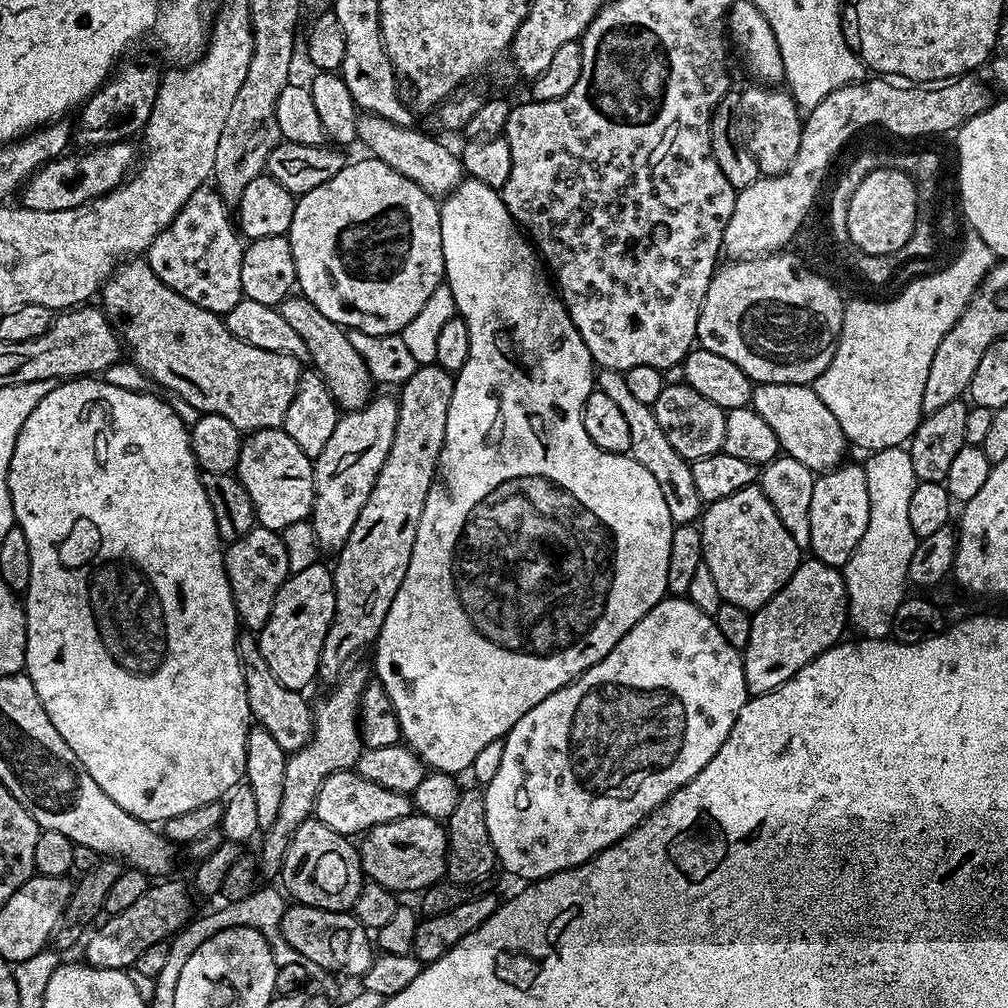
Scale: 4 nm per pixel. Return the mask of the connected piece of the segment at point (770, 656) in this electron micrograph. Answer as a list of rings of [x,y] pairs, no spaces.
[[[815,558],[801,559],[800,564],[794,570],[792,577],[786,582],[786,586],[782,586],[782,590],[778,590],[778,594],[774,594],[774,598],[770,598],[770,602],[766,602],[761,608],[755,609],[751,613],[752,625],[748,628],[748,645],[743,645],[742,655],[744,658],[744,677],[746,678],[746,686],[752,696],[760,696],[764,692],[772,692],[778,686],[782,686],[794,674],[798,674],[798,670],[802,670],[802,666],[809,664],[814,658],[818,658],[818,654],[822,654],[827,648],[841,643],[844,632],[844,624],[849,623],[848,619],[848,591],[844,585],[844,573],[841,569],[830,566],[826,562]]]

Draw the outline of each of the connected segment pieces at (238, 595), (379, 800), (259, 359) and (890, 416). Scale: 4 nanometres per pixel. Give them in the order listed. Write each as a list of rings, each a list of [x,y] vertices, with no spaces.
[[[257,526],[250,530],[250,534],[231,541],[224,554],[224,569],[228,571],[239,623],[247,631],[259,633],[270,618],[278,590],[290,575],[281,533]]]
[[[355,770],[330,774],[316,795],[315,819],[322,821],[330,830],[349,838],[359,837],[369,832],[374,826],[382,826],[386,822],[398,822],[398,818],[413,815],[414,805],[411,795],[398,790],[386,790],[386,786],[378,786],[362,778]]]
[[[128,258],[117,263],[111,276],[102,285],[102,311],[113,325],[118,326],[123,347],[132,360],[153,380],[181,396],[197,413],[222,414],[230,418],[241,433],[257,432],[260,428],[283,428],[286,410],[294,402],[298,378],[302,371],[301,361],[290,354],[274,354],[270,350],[258,350],[250,342],[242,342],[230,334],[228,327],[217,313],[206,310],[190,298],[182,298],[162,278],[154,274],[147,259]]]
[[[971,230],[963,233],[964,249],[956,256],[953,264],[945,266],[941,272],[932,272],[921,280],[912,280],[904,288],[901,296],[893,300],[851,300],[844,305],[840,341],[834,358],[826,370],[814,382],[818,398],[826,402],[826,407],[838,418],[842,434],[849,445],[865,448],[871,454],[887,448],[898,448],[907,445],[916,428],[925,415],[922,410],[922,390],[926,387],[926,377],[930,374],[930,362],[934,362],[934,350],[938,342],[958,322],[962,310],[984,281],[984,276],[992,269],[994,257],[990,246],[978,238]]]

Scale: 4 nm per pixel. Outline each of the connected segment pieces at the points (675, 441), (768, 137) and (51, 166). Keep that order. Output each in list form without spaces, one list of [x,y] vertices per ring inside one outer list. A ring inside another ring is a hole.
[[[689,384],[665,385],[651,408],[655,418],[658,418],[658,426],[662,426],[662,434],[666,434],[670,446],[674,446],[684,460],[691,462],[706,458],[723,449],[726,438],[725,409],[714,406],[710,398],[702,398],[702,394]]]
[[[760,82],[753,85],[753,88],[740,92],[740,107],[748,149],[750,154],[754,154],[754,162],[758,162],[761,176],[777,176],[792,165],[798,154],[798,146],[802,146],[802,110],[796,104],[792,93],[783,87],[765,86]]]
[[[120,140],[117,144],[103,144],[97,148],[87,149],[84,156],[65,154],[59,160],[52,160],[28,179],[22,189],[23,207],[35,212],[53,212],[54,210],[70,210],[105,196],[128,179],[138,164],[138,148],[135,143]]]

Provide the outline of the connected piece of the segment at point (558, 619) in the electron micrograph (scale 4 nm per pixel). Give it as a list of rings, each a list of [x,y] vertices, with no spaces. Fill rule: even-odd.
[[[465,178],[449,196],[443,197],[440,204],[440,225],[440,249],[444,255],[446,283],[454,294],[458,315],[470,330],[470,358],[466,358],[466,366],[462,366],[462,370],[454,376],[456,385],[450,398],[450,414],[446,414],[446,438],[440,452],[439,480],[433,484],[426,498],[406,578],[402,578],[402,586],[398,586],[398,594],[390,602],[386,622],[382,622],[382,630],[376,637],[374,676],[384,687],[394,706],[401,737],[408,747],[429,769],[461,774],[460,772],[467,773],[471,769],[474,757],[482,751],[482,746],[503,740],[518,722],[518,718],[534,710],[534,706],[538,706],[542,698],[550,698],[550,694],[577,680],[583,672],[590,670],[590,666],[602,662],[602,658],[606,658],[606,654],[610,654],[610,650],[618,646],[620,639],[659,600],[665,599],[668,592],[666,570],[670,566],[670,538],[674,525],[670,509],[666,507],[666,498],[662,498],[662,489],[658,487],[654,474],[646,470],[646,466],[642,466],[629,454],[607,452],[590,442],[590,434],[586,434],[586,426],[582,422],[582,405],[594,391],[592,355],[590,350],[586,350],[586,342],[582,342],[553,281],[546,275],[545,265],[537,249],[529,243],[520,225],[508,213],[503,195],[497,189],[486,186],[486,182]],[[551,360],[568,368],[576,400],[559,400],[552,388],[542,389],[541,397],[536,396],[533,400],[524,396],[528,384],[534,383],[536,376],[547,370]]]

